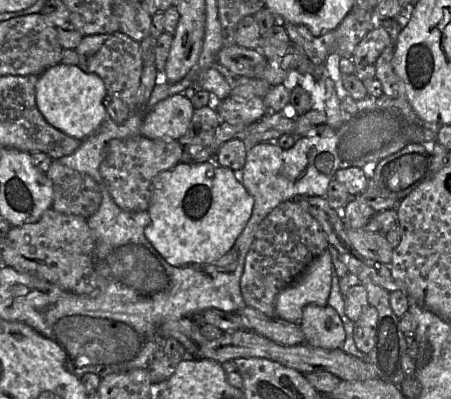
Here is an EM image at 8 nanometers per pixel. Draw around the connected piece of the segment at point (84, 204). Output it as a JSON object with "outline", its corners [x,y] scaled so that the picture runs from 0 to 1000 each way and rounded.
{"outline":[[[129,401],[115,404],[100,436],[118,461],[113,521],[122,529],[195,549],[220,524],[226,486],[202,441],[146,419]]]}

